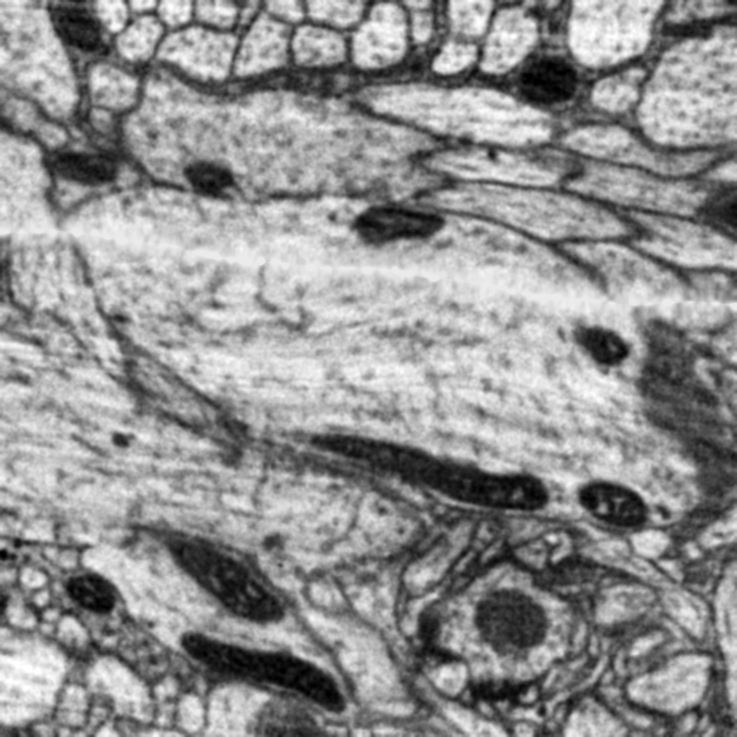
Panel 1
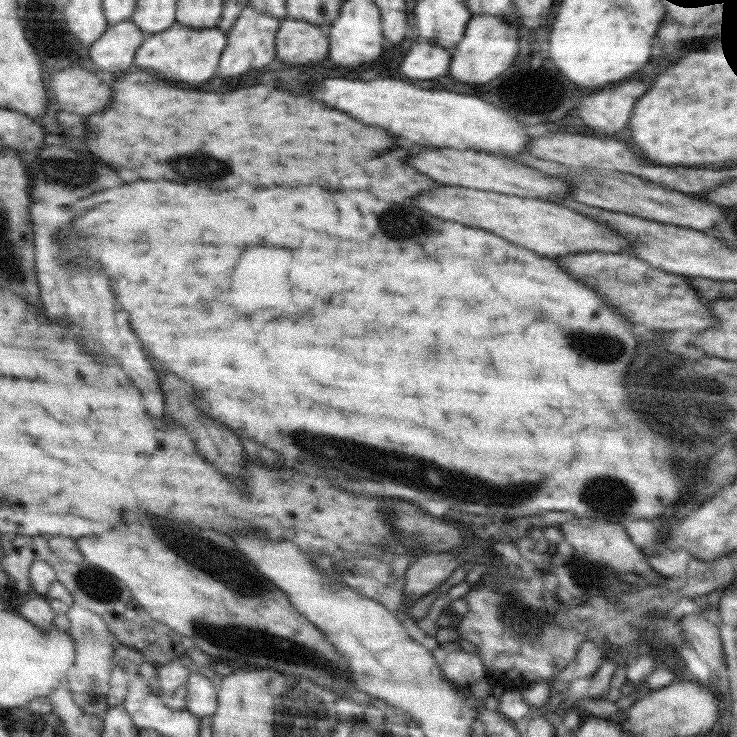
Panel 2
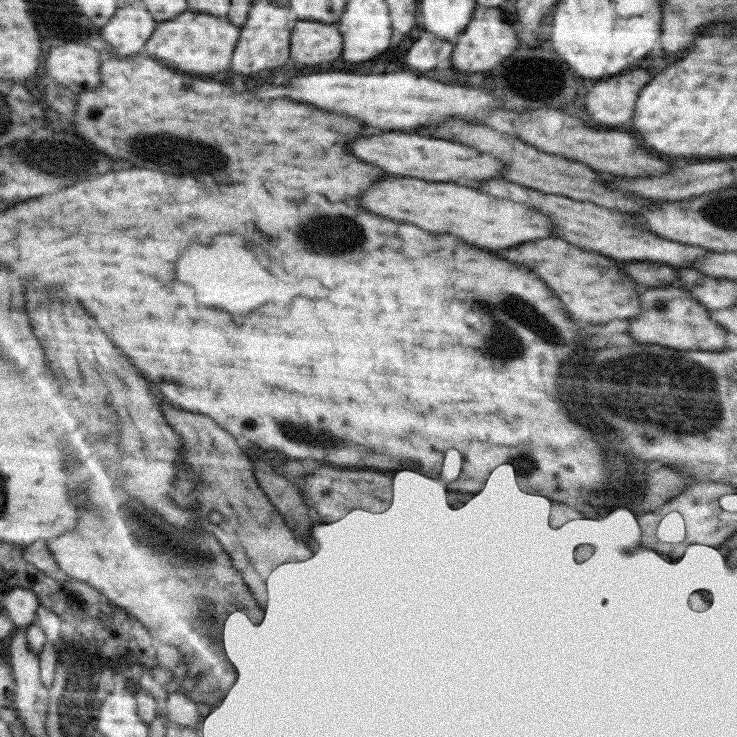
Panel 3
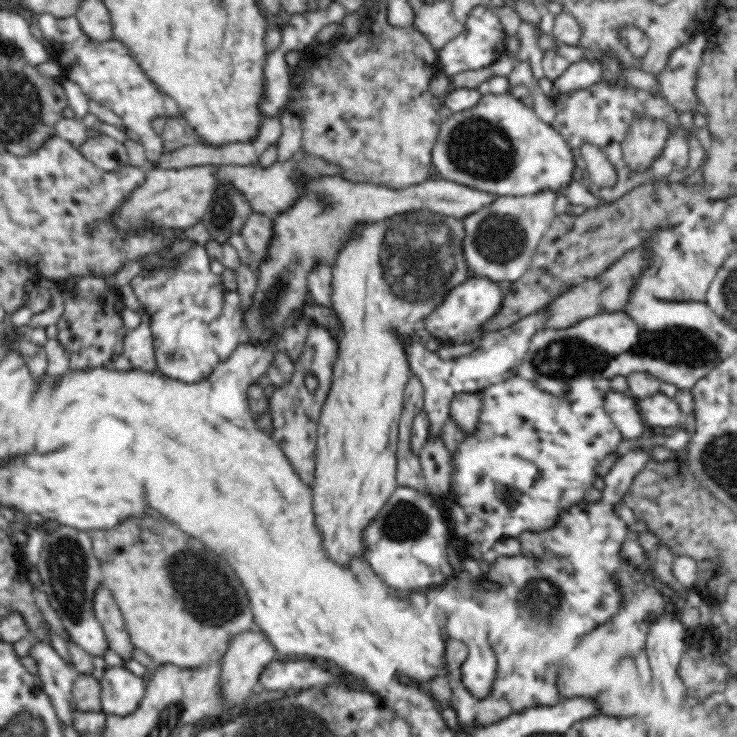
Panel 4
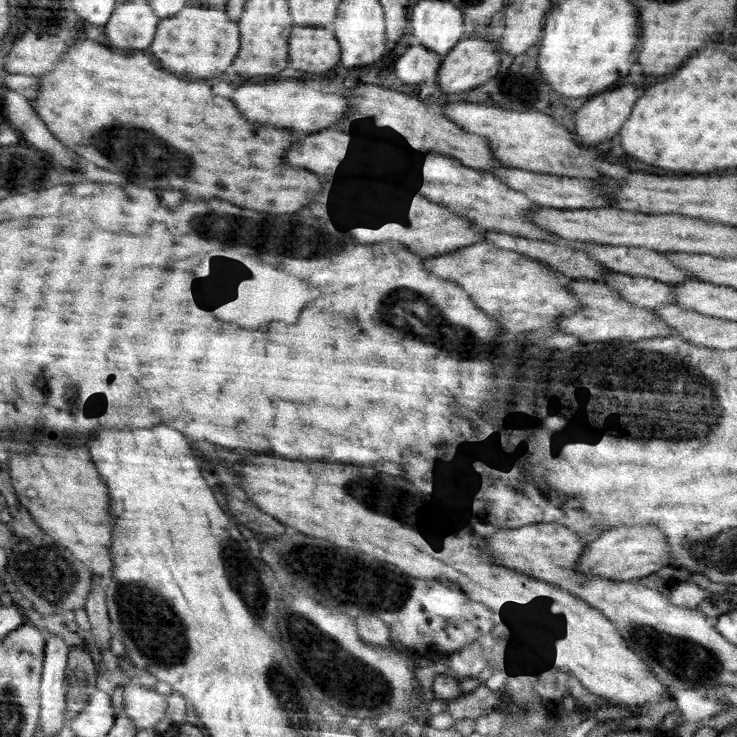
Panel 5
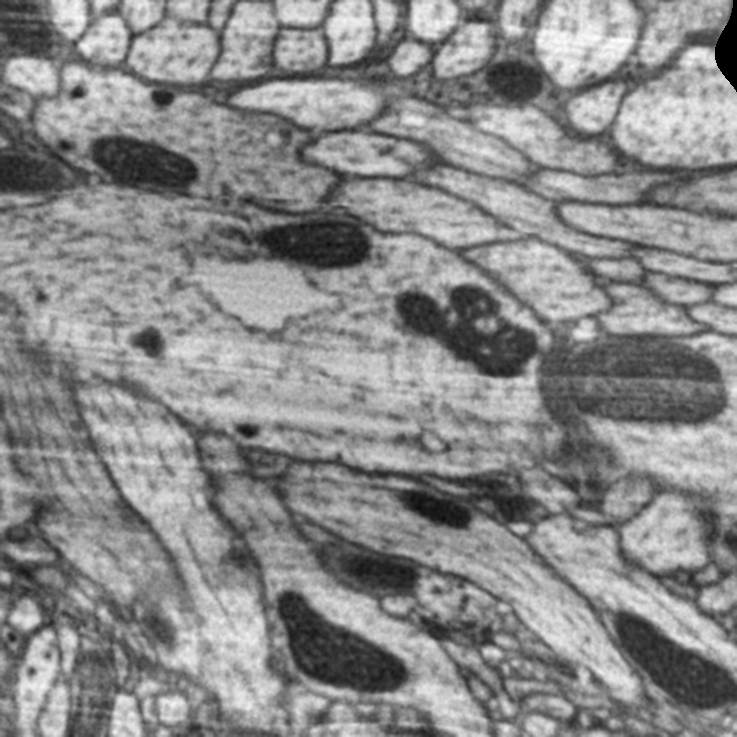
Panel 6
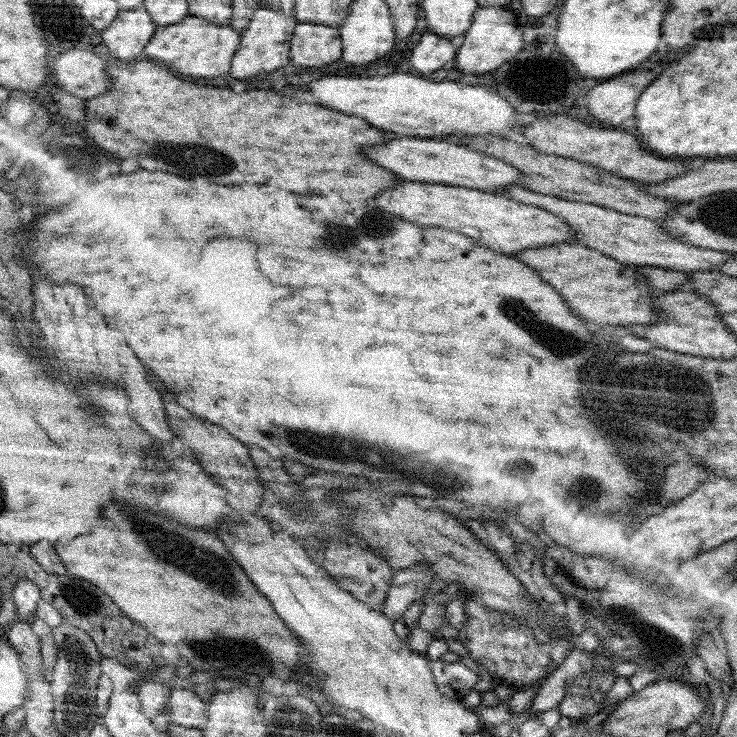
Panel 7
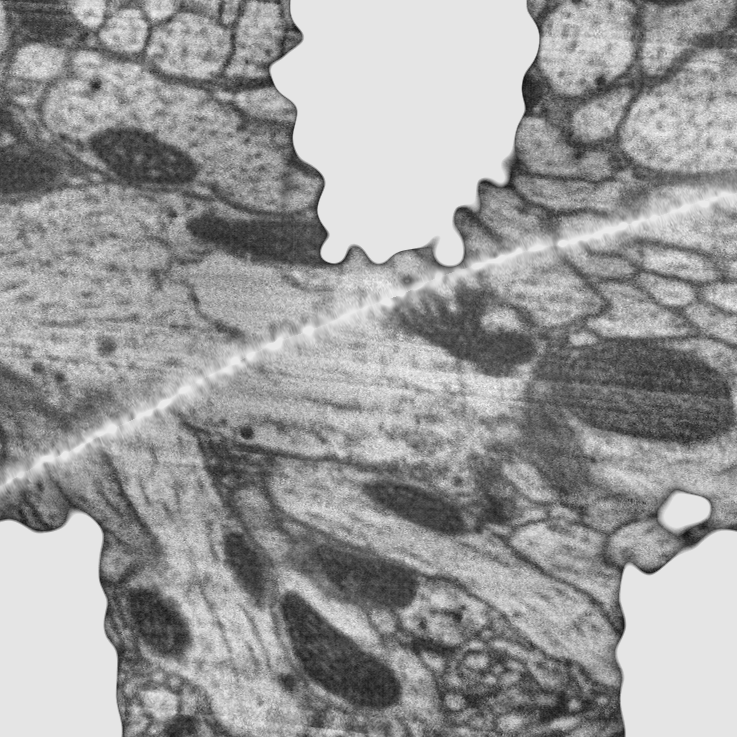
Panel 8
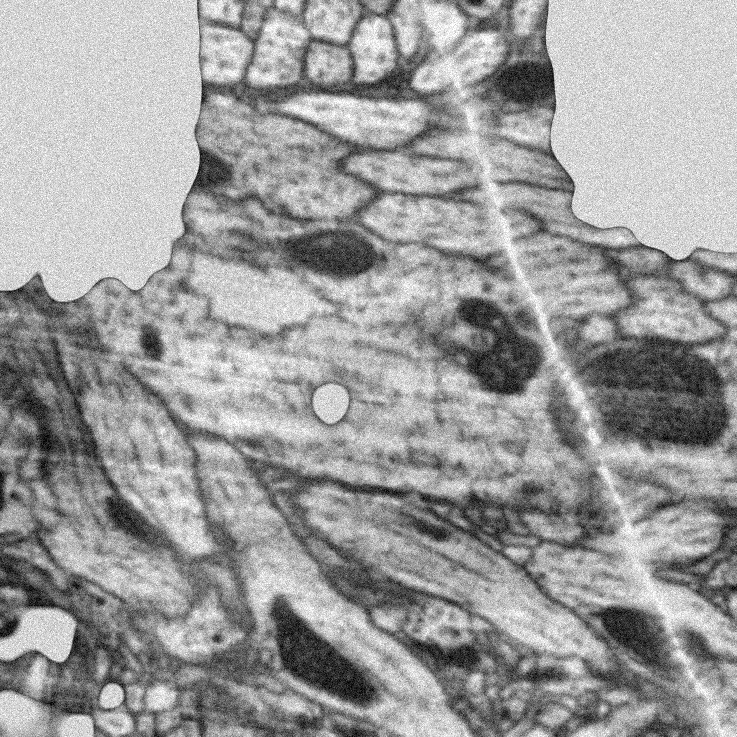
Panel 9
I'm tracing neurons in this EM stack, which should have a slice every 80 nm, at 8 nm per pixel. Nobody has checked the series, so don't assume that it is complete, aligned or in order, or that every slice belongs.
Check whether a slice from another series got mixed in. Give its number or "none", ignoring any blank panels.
4

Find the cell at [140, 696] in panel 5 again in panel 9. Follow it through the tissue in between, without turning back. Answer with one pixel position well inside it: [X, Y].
[162, 695]

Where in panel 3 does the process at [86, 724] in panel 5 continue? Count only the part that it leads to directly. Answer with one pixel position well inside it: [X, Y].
[118, 718]

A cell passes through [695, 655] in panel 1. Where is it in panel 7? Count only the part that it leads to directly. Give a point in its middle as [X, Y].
[649, 715]

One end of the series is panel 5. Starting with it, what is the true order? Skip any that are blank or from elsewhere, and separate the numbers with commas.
5, 8, 6, 9, 3, 7, 2, 1

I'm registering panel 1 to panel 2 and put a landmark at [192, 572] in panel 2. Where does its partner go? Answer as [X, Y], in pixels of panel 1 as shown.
[187, 583]

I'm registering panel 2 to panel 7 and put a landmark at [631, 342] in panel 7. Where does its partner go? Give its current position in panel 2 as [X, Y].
[660, 346]

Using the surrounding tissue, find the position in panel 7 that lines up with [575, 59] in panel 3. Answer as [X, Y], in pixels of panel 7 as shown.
[573, 61]

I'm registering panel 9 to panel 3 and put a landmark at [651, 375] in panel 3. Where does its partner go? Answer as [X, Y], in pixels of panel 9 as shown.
[655, 376]

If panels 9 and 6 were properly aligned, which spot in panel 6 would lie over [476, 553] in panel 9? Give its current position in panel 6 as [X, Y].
[487, 531]

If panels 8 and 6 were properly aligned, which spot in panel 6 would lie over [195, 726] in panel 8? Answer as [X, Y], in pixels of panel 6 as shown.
[197, 732]

